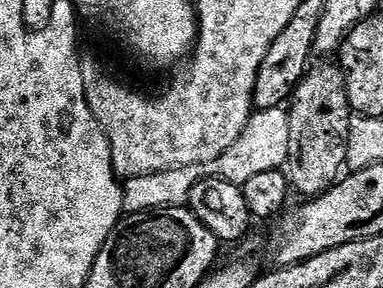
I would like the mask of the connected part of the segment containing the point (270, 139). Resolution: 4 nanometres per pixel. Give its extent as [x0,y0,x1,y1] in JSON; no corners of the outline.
[124,107,289,213]

